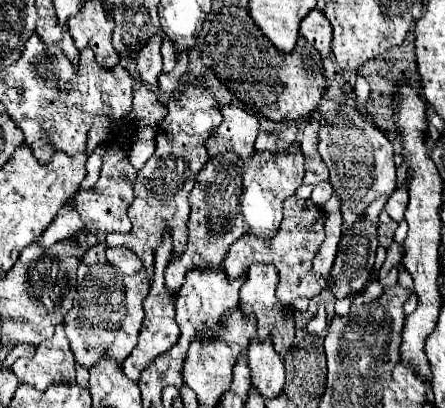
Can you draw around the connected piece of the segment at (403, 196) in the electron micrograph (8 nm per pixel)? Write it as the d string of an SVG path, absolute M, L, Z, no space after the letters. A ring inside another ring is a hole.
M406 187L402 189L396 189L392 193L392 197L386 201L384 205L384 211L396 221L396 223L402 223L404 221L404 211L406 211L406 205L408 205L408 191Z

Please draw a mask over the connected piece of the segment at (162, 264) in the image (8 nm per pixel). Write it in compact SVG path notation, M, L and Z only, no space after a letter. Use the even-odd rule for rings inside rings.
M164 235L160 247L156 249L156 263L154 263L156 273L154 273L154 279L152 279L152 285L150 285L150 293L148 293L148 297L144 299L144 313L146 313L146 315L144 315L144 325L142 325L142 331L140 331L140 339L138 339L136 349L128 355L128 359L126 359L124 365L122 365L124 375L126 375L128 379L136 381L136 383L138 383L138 379L140 379L142 369L144 369L150 361L154 361L158 355L162 355L164 351L168 351L168 349L178 341L178 337L180 337L180 329L178 329L178 325L176 325L176 321L174 321L174 297L172 297L172 293L164 287L164 269L166 269L168 261L170 261L170 251L172 251L172 239L170 239L168 235Z

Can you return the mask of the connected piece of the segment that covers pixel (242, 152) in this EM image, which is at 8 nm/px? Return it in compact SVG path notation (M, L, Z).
M224 105L220 113L224 121L218 125L218 129L212 131L212 137L206 141L208 155L216 157L220 153L232 151L240 159L250 157L254 153L254 141L258 135L256 115L236 105Z

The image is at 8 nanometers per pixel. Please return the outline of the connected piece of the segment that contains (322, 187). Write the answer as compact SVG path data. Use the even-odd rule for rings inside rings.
M322 181L322 183L318 183L316 187L314 187L314 191L312 191L312 201L316 203L316 205L320 205L320 207L324 207L326 205L326 201L332 197L332 185L328 183L328 181Z

